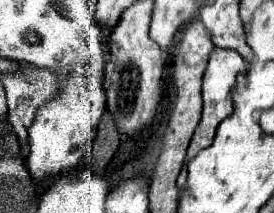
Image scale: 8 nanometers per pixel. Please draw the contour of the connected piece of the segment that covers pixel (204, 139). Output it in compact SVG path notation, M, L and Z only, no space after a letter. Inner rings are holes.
M215 48L211 52L211 60L209 60L209 66L207 66L205 76L203 76L203 118L201 118L201 122L199 122L199 126L191 138L191 144L187 148L187 162L193 160L199 150L211 146L213 136L215 136L215 128L219 126L219 122L223 118L227 118L233 112L231 90L235 86L235 74L243 72L243 70L245 70L245 60L239 56L239 52L223 50L223 48Z

